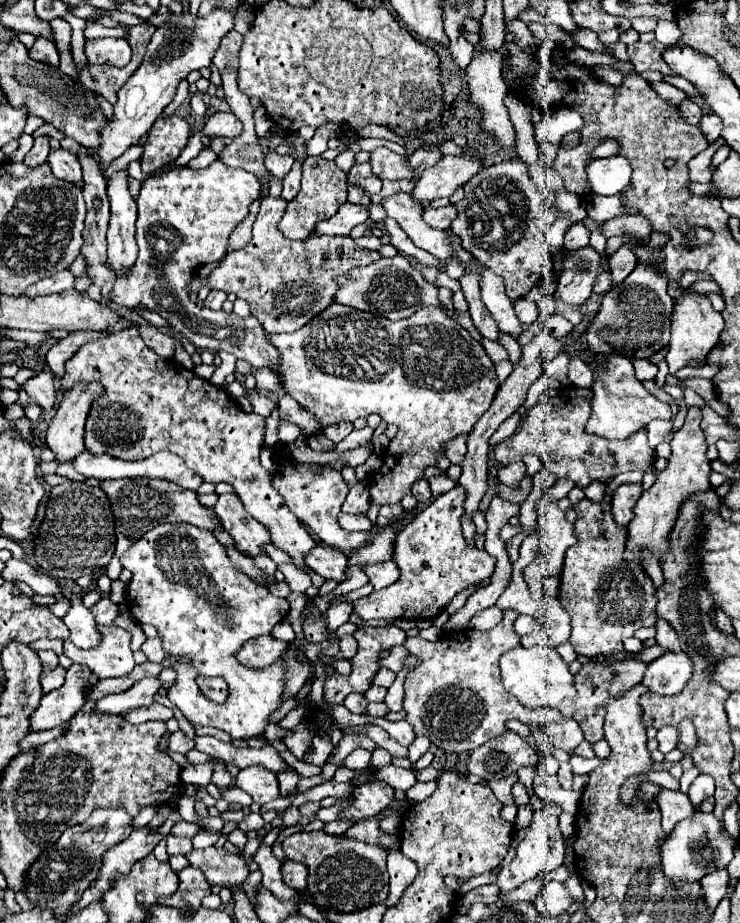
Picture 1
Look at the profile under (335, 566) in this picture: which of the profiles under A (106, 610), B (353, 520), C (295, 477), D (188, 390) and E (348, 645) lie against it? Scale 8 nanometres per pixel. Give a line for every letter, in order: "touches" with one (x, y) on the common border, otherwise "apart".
A: apart
B: apart
C: touches (334, 547)
D: touches (306, 554)
E: apart

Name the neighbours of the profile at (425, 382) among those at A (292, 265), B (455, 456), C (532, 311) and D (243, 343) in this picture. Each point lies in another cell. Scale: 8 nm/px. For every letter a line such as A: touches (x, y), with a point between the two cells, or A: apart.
A: touches (304, 324)
B: touches (452, 440)
C: apart
D: touches (275, 350)

